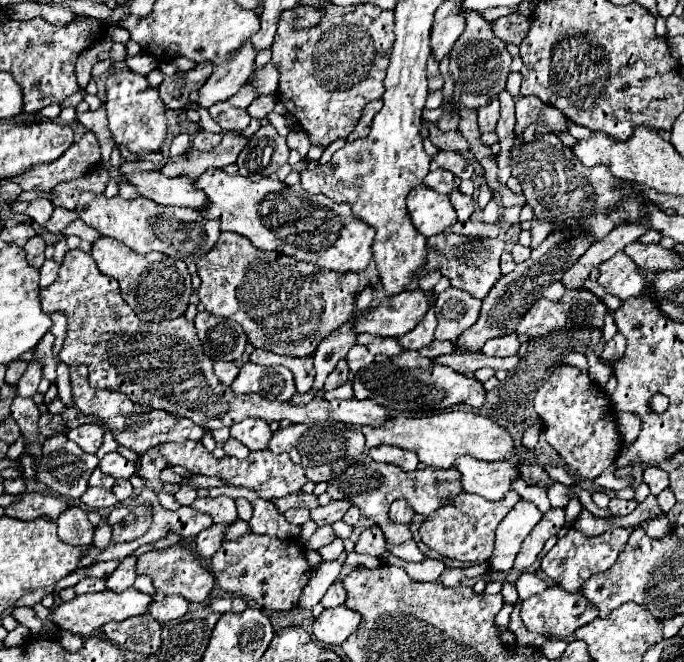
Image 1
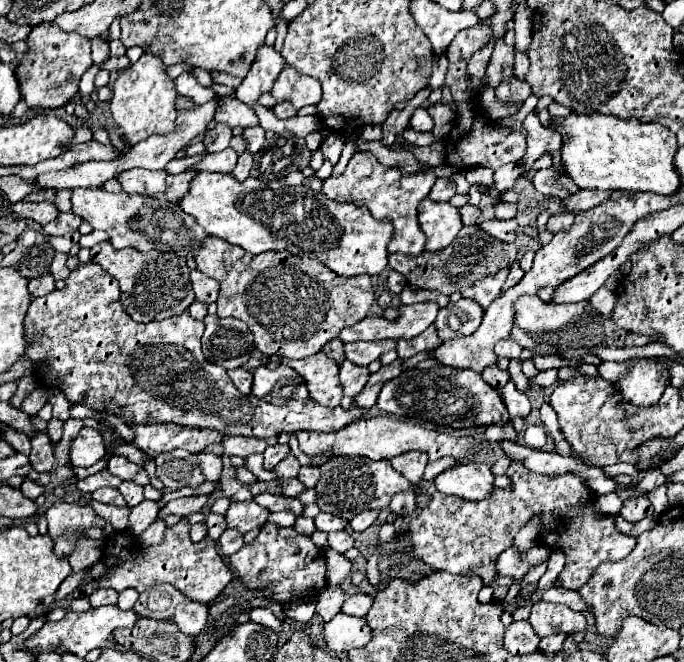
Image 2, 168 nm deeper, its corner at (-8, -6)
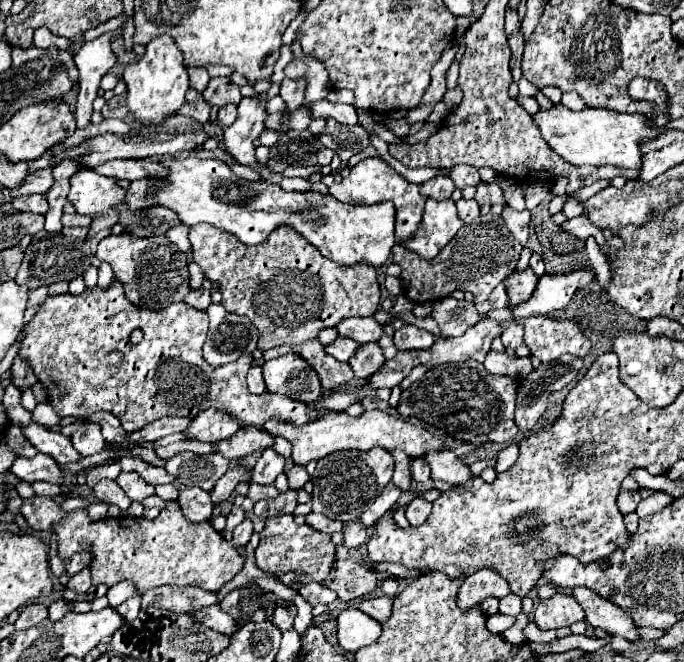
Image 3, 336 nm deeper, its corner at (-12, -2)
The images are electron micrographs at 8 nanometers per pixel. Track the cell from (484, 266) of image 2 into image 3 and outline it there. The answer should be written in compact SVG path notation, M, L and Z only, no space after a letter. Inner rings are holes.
M486 214L476 218L472 224L464 224L456 234L456 240L452 240L436 260L420 260L416 254L406 252L402 244L392 248L392 260L402 268L400 280L404 284L404 294L414 304L436 302L450 296L454 290L472 292L474 302L484 302L490 292L508 278L508 272L516 270L520 252L522 244L512 236L502 220Z

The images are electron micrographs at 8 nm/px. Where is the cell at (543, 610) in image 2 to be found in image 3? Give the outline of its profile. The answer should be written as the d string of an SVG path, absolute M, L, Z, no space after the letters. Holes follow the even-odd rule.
M558 592L556 596L548 600L540 600L540 604L532 612L532 622L540 630L552 630L552 628L564 628L572 626L574 622L584 620L582 606L568 594Z

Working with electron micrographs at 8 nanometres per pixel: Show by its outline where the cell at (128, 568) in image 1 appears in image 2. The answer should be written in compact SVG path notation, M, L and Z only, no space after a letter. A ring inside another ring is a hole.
M128 588L128 590L122 590L122 592L120 592L118 606L120 606L122 610L130 610L136 600L138 600L138 592L134 592L134 588Z

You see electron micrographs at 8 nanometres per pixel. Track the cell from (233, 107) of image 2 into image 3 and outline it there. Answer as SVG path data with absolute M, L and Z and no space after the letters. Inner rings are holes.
M210 78L210 82L208 82L206 90L202 92L202 96L212 106L224 106L228 102L238 104L242 100L240 88L236 84L232 84L230 78Z

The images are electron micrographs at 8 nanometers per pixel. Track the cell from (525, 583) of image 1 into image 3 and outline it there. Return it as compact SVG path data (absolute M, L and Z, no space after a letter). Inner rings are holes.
M574 588L570 594L584 608L586 622L592 628L602 628L608 634L620 636L620 638L624 638L628 642L638 642L640 640L638 626L634 624L632 616L626 614L620 606L612 604L610 600L604 600L602 596L596 596L588 588Z

